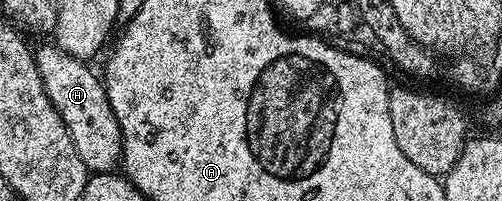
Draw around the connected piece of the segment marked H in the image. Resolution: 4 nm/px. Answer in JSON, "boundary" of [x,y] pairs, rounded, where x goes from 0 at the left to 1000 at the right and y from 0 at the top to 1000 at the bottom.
{"boundary":[[[98,214],[82,249],[76,239],[70,279],[86,433],[110,552],[118,552],[118,592],[125,592],[133,632],[133,672],[141,672],[141,711],[149,711],[157,791],[165,791],[179,866],[227,856],[241,796],[241,657],[229,552],[221,552],[221,512],[213,493],[207,398],[195,368],[191,383],[171,308],[133,274],[112,219]]]}

